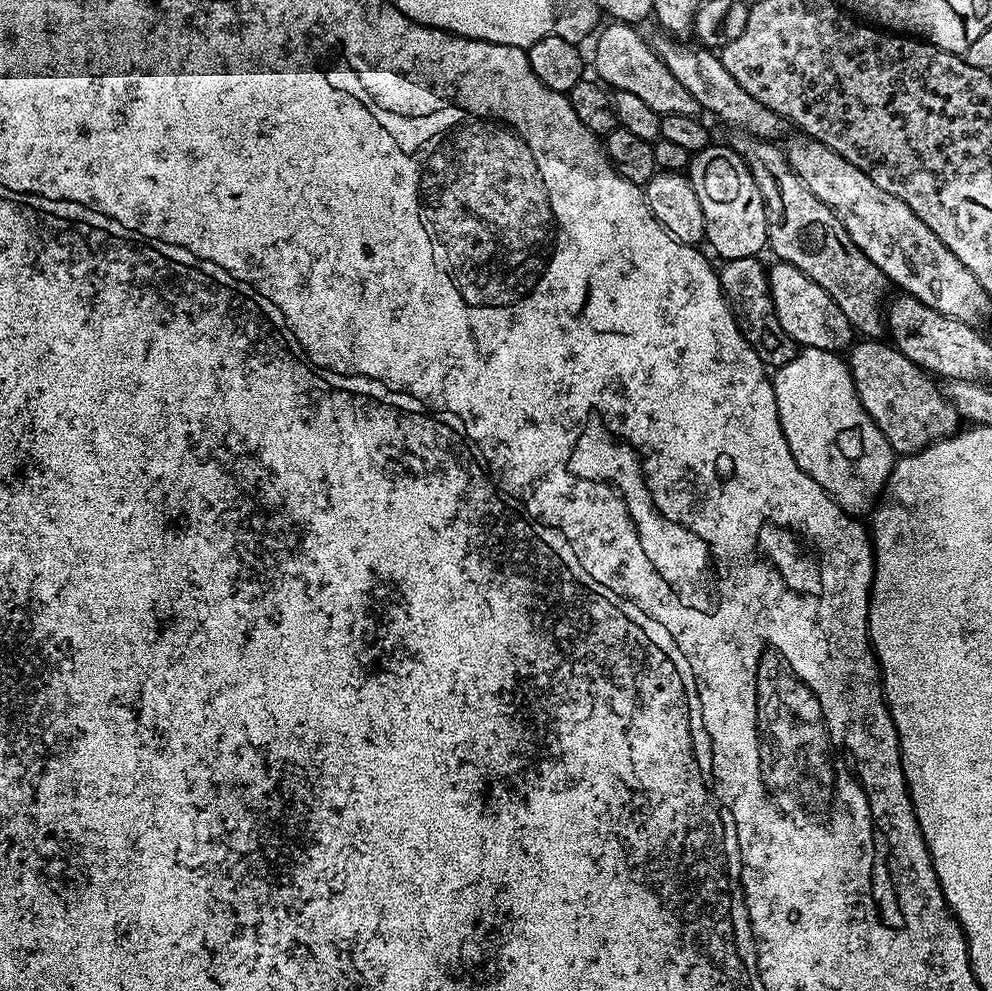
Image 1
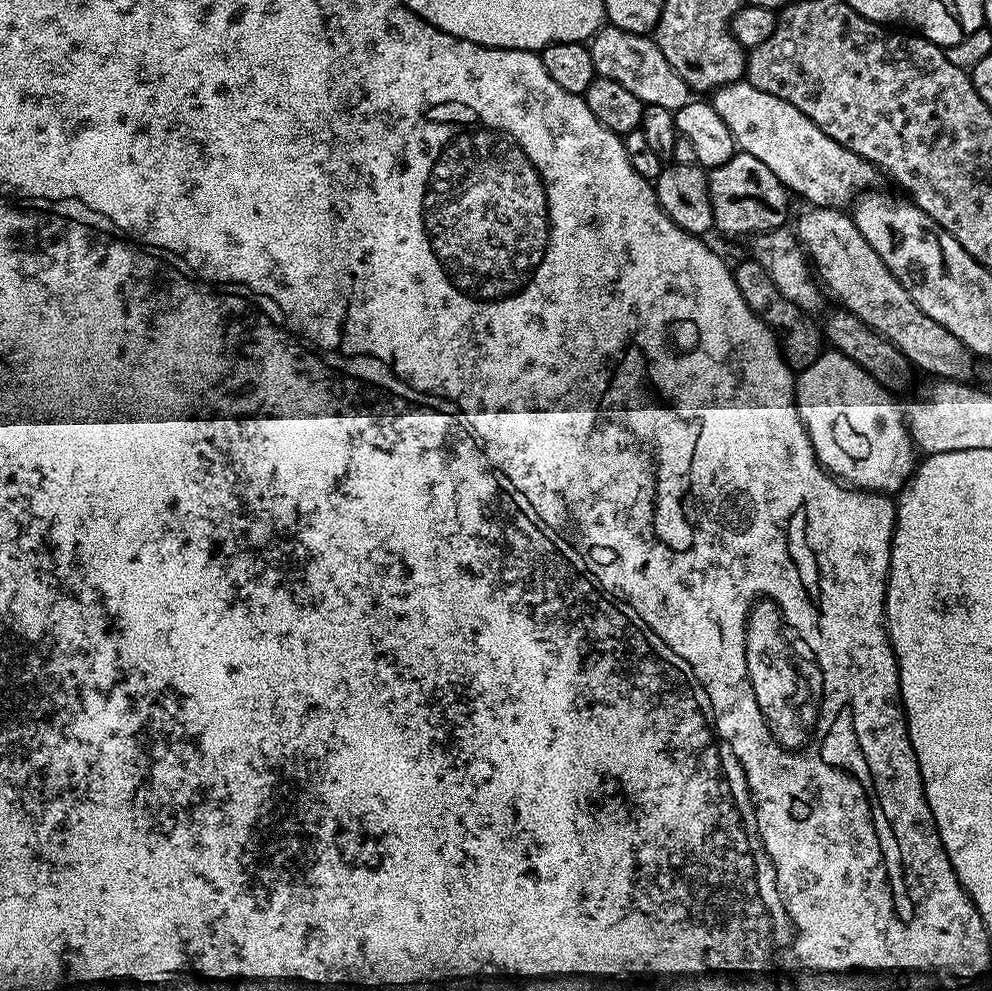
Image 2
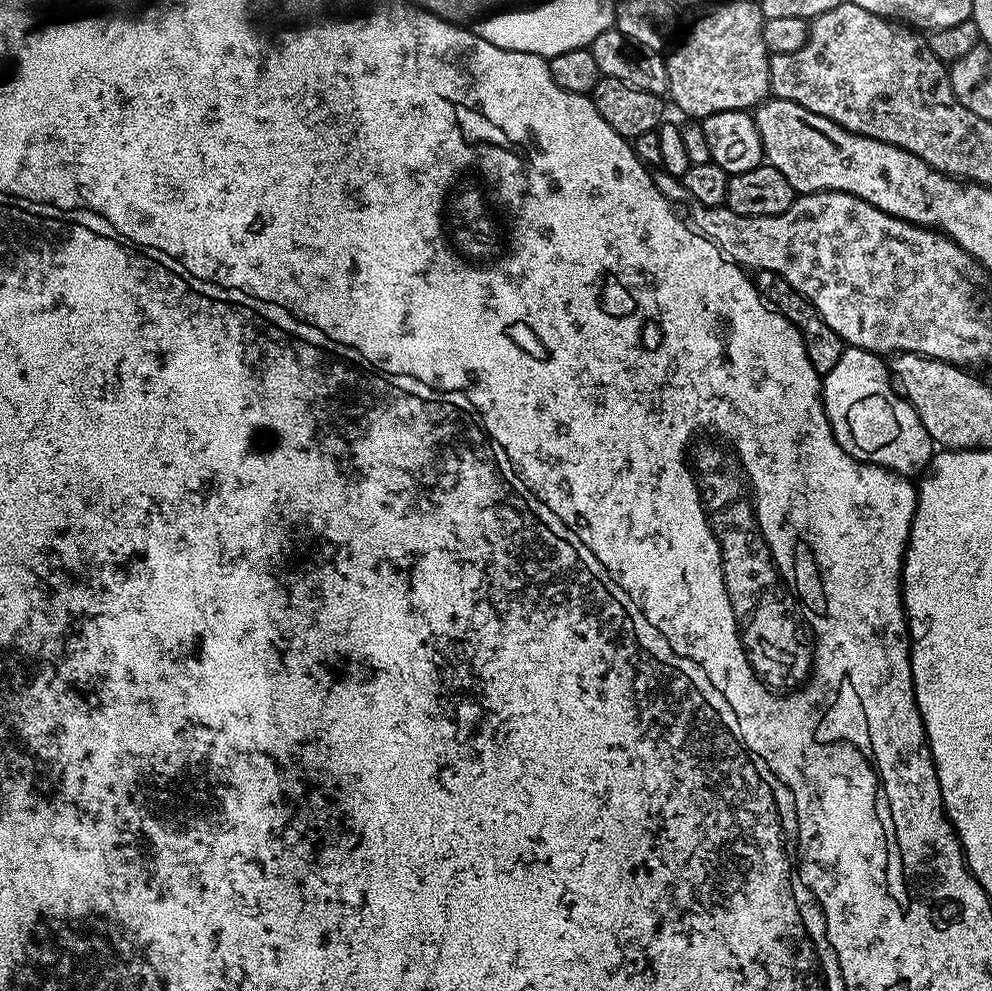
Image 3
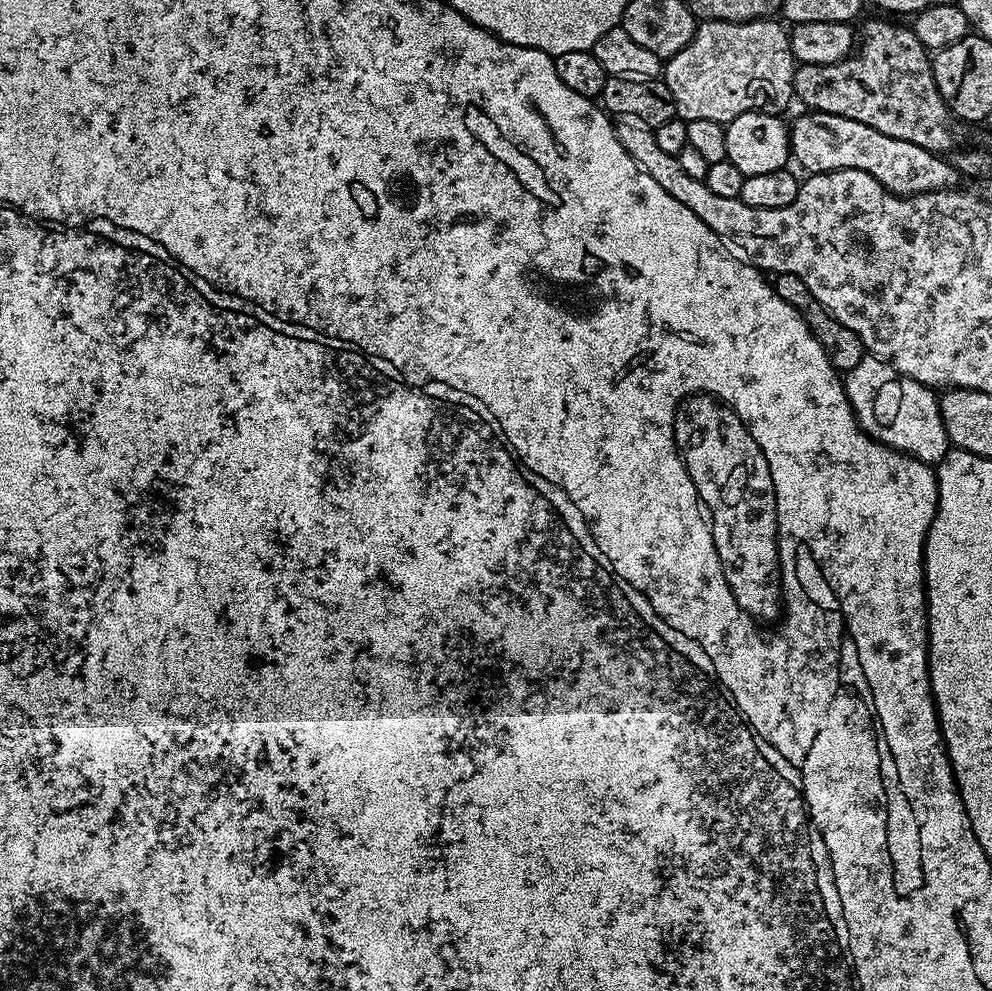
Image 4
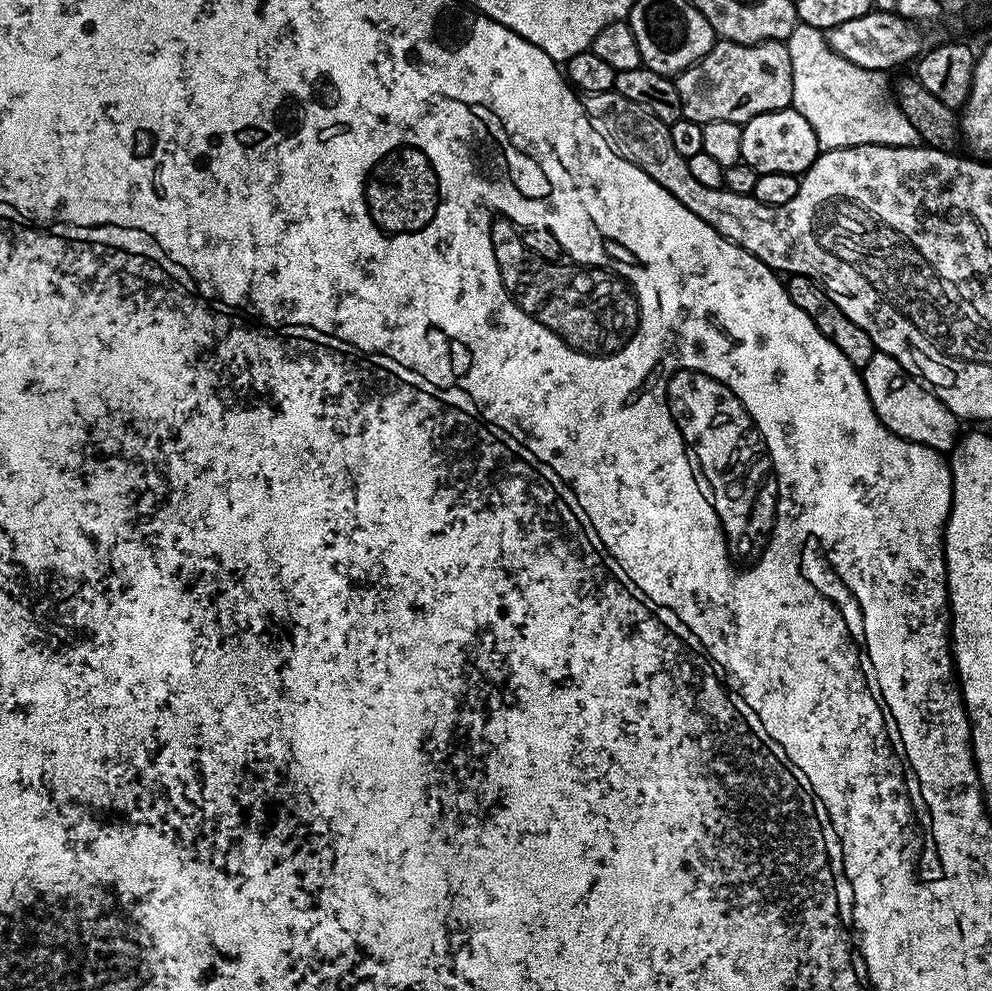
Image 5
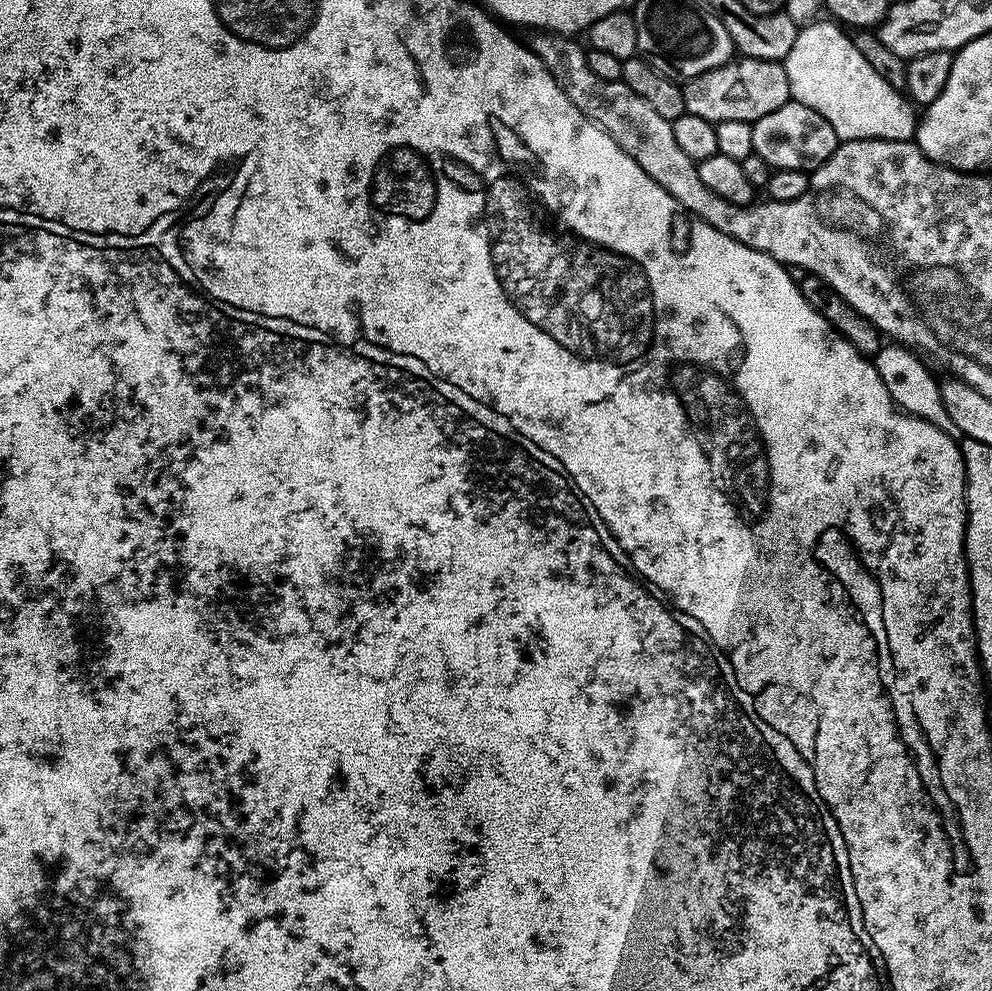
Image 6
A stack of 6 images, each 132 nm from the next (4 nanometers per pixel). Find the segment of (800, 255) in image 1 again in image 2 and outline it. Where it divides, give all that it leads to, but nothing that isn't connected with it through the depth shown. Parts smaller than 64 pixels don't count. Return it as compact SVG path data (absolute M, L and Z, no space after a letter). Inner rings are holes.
M804 204L801 205L801 210L796 218L794 218L794 224L796 220L796 225L794 225L794 231L797 236L797 240L800 241L800 244L804 246L805 255L810 259L811 265L817 274L817 277L828 286L829 290L837 296L837 298L843 303L841 304L847 311L852 312L860 321L862 321L868 328L874 329L877 333L884 336L887 340L891 341L893 345L907 359L909 363L916 369L916 367L920 368L922 371L932 375L932 378L935 379L943 379L943 380L956 380L960 383L971 381L973 378L973 374L976 370L976 358L975 355L969 350L968 347L965 346L964 343L961 342L960 339L955 338L948 330L945 329L944 326L940 326L938 322L934 322L929 315L926 315L924 311L920 307L917 306L916 303L913 302L913 299L910 298L910 294L905 288L902 286L900 282L896 278L894 278L892 272L885 265L884 262L878 257L877 252L874 250L872 246L868 242L866 242L866 238L862 237L861 231L858 230L855 222L853 222L851 215L842 211L841 209L836 208L828 208L828 207L818 207L816 205Z

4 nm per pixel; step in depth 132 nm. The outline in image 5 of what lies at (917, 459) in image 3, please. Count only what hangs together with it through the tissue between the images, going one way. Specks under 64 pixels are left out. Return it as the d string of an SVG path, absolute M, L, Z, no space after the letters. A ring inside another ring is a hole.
M876 351L862 370L862 375L866 394L878 418L891 432L904 440L930 446L935 452L948 454L956 447L957 439L962 432L956 416L915 376L910 375L894 358L890 358L890 354Z

